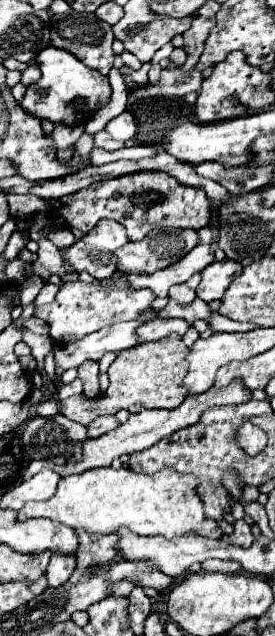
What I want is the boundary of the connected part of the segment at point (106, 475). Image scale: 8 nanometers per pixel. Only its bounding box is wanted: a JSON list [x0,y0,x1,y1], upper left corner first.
[17,467,221,539]

